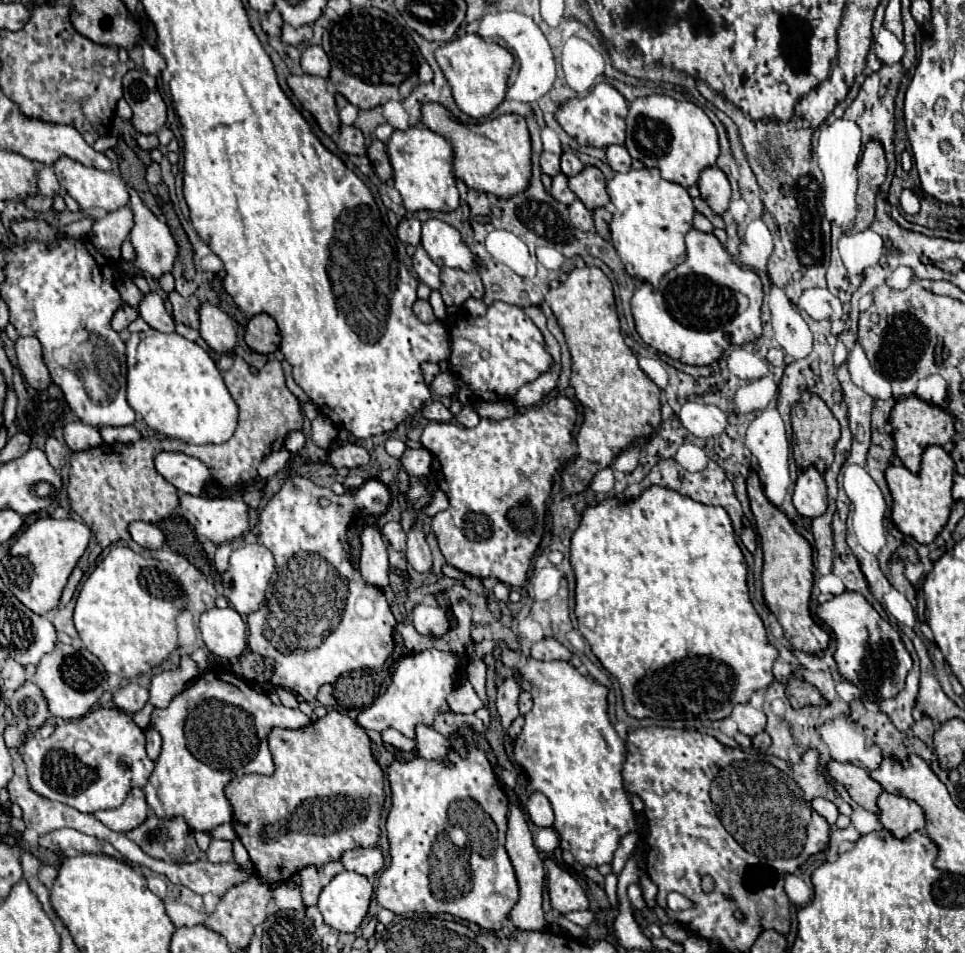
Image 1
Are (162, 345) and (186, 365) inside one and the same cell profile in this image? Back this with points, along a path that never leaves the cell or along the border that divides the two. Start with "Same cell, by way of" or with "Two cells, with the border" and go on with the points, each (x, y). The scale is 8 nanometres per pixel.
Same cell, by way of (187, 362)

